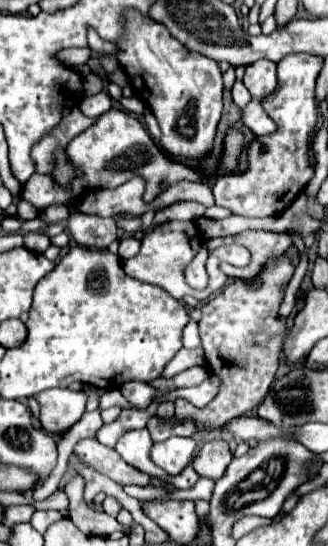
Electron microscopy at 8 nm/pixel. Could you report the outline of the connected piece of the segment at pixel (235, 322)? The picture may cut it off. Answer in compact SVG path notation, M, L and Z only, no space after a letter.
M283 254L275 258L275 262L267 262L267 268L261 272L263 286L259 290L251 290L247 284L243 284L243 280L235 280L201 308L201 344L207 354L209 368L213 374L221 376L223 386L219 394L203 408L197 408L187 400L177 399L174 403L175 416L193 420L199 431L210 431L220 428L229 420L256 412L257 406L267 396L279 366L285 322L277 318L277 310L283 300L281 286L291 280L293 270L295 266Z

